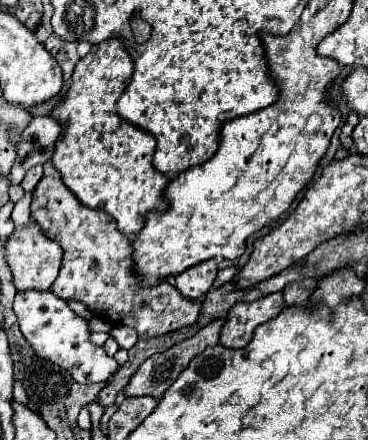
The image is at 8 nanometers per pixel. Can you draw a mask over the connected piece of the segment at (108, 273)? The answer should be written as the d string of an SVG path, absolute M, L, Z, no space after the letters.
M47 161L45 173L33 191L31 217L41 225L43 233L63 247L61 271L51 287L61 299L83 301L95 315L137 329L139 339L171 333L185 325L193 325L199 317L201 303L185 299L167 281L157 287L139 287L131 267L131 241L117 229L115 219L105 211L89 209L65 187L59 171Z

